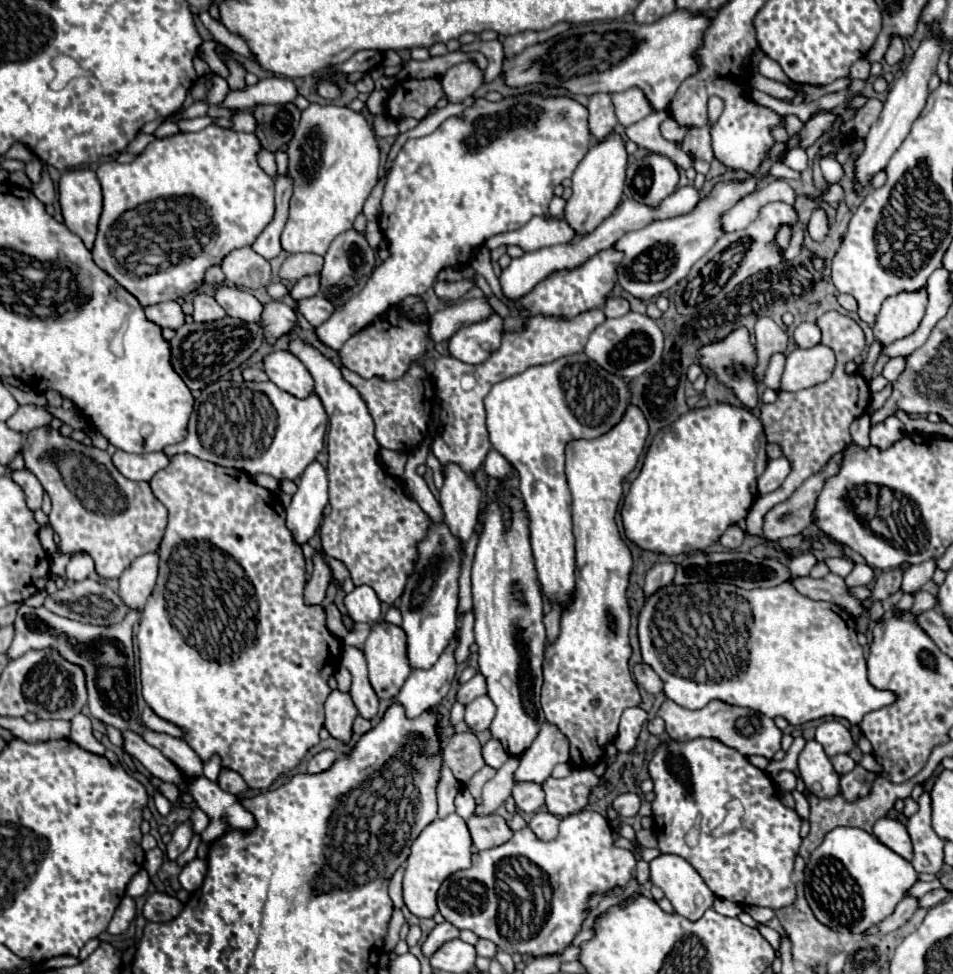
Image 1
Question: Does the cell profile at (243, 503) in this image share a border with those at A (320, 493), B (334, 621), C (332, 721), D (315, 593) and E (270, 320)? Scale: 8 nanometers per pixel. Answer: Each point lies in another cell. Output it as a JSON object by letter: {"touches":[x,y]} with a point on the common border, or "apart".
{"A":{"touches":[289,529]},"B":{"touches":[329,628]},"C":{"touches":[324,707]},"D":{"touches":[303,596]},"E":"apart"}

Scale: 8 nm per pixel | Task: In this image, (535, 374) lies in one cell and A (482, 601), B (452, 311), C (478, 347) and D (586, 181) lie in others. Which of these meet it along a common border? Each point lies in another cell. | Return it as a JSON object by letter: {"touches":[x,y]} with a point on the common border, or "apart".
{"A":{"touches":[529,538]},"B":"apart","C":"apart","D":"apart"}

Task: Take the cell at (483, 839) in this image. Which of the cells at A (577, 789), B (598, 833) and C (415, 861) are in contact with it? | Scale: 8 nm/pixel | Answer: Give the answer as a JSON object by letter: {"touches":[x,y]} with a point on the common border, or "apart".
{"A":"apart","B":{"touches":[496,845]},"C":{"touches":[470,835]}}

